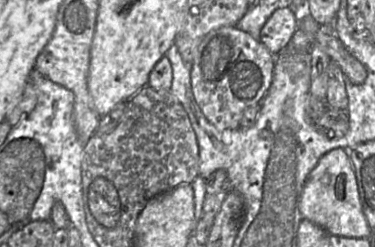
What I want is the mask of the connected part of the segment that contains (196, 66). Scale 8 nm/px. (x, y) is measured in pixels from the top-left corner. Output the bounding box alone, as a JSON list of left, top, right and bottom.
[190,26,275,130]

